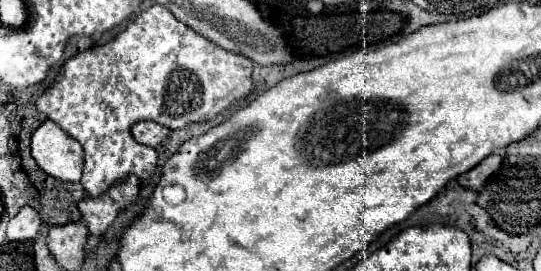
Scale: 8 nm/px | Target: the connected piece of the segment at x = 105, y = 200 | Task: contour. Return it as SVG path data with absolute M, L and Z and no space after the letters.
M132 175L126 179L128 181L120 181L118 185L112 185L110 189L106 189L100 197L86 197L78 203L82 221L88 227L88 233L102 235L112 225L116 215L136 201L140 181Z

